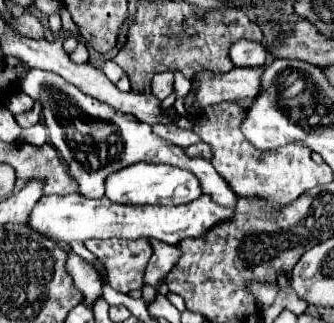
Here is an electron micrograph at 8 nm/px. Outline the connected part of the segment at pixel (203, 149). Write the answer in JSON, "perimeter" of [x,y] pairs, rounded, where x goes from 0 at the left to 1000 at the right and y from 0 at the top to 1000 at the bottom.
{"perimeter":[[[599,440],[599,446],[581,446],[581,452],[563,452],[557,464],[551,464],[563,483],[581,483],[581,489],[635,489],[635,471],[629,471],[629,452],[623,446],[611,446],[611,440]]]}

